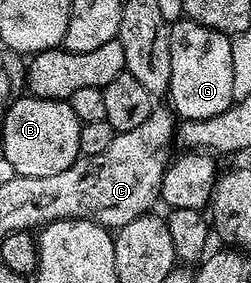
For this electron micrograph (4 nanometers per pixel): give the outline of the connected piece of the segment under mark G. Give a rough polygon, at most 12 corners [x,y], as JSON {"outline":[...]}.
{"outline":[[182,18],[169,28],[168,91],[181,120],[235,102],[233,41]]}

